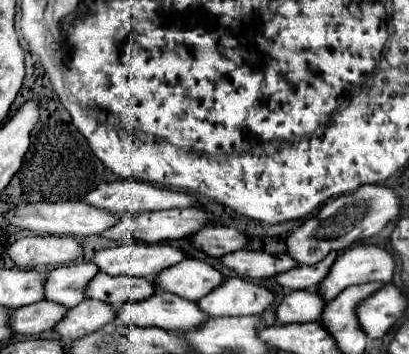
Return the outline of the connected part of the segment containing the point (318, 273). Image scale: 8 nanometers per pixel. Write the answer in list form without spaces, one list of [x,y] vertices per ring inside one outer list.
[[[327,256],[325,260],[321,260],[321,264],[313,264],[313,266],[295,266],[287,272],[281,272],[273,278],[267,278],[265,282],[273,282],[281,288],[287,290],[315,290],[317,284],[327,276],[331,264],[335,262],[337,256]]]

